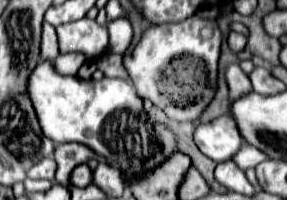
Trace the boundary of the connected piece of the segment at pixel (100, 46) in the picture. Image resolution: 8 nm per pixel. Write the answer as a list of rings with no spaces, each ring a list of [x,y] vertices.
[[[89,18],[57,26],[57,36],[59,36],[61,54],[83,52],[91,60],[97,60],[99,56],[103,56],[109,46],[107,30]]]

